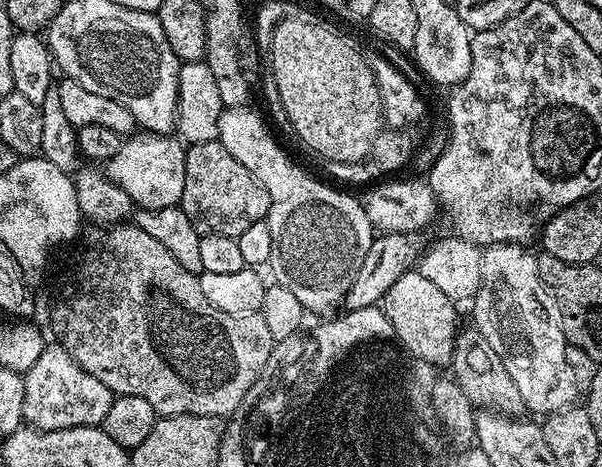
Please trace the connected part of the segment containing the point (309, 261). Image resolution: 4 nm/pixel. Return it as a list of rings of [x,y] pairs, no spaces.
[[[248,106],[231,107],[222,110],[217,122],[217,139],[247,169],[254,179],[269,195],[269,214],[267,222],[271,229],[271,257],[267,264],[273,270],[275,283],[290,291],[303,305],[306,312],[329,311],[336,303],[346,302],[349,290],[353,287],[355,273],[363,265],[363,257],[367,257],[367,249],[371,249],[375,238],[375,228],[367,217],[365,204],[360,198],[348,195],[345,191],[336,191],[325,183],[320,183],[313,175],[308,175],[301,167],[296,167],[289,160],[289,155],[273,140],[265,123],[249,111]]]

